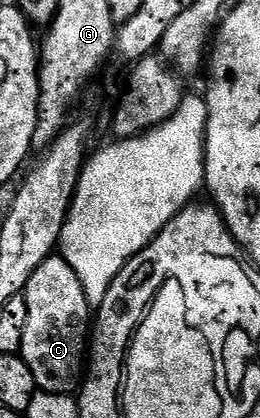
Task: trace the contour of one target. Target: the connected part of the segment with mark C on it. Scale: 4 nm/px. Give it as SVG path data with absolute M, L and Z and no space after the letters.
M50 256L35 268L35 276L27 280L24 295L27 300L27 328L23 332L21 358L27 368L31 368L38 391L72 395L82 385L87 370L87 351L91 346L91 307L83 292L83 284L79 284L75 268L71 268L65 258Z

